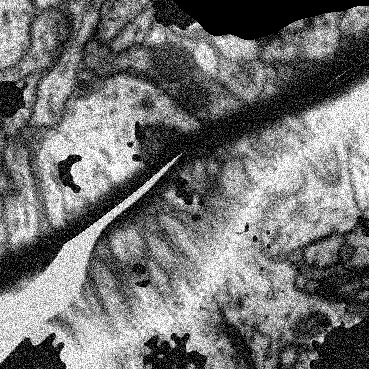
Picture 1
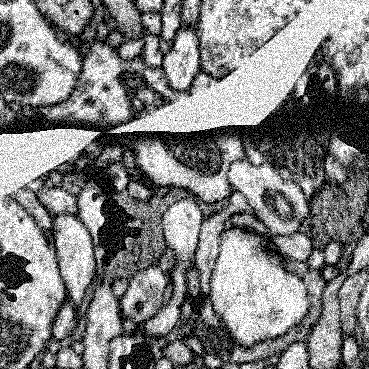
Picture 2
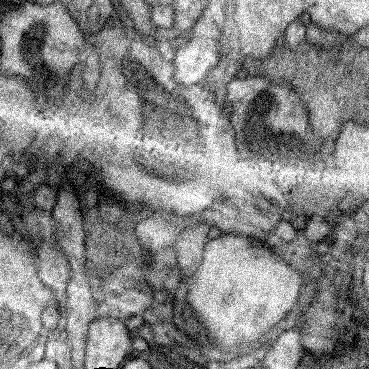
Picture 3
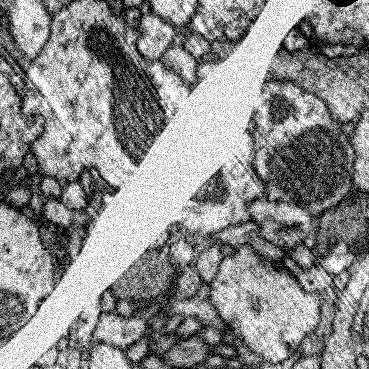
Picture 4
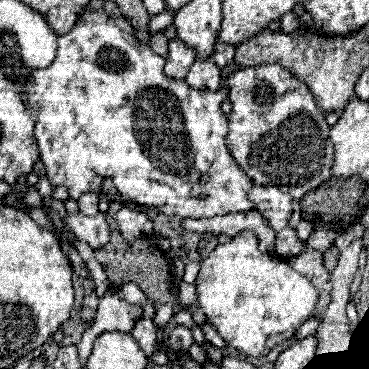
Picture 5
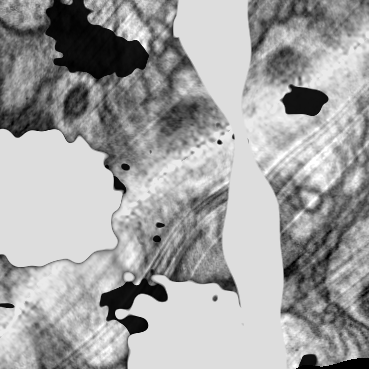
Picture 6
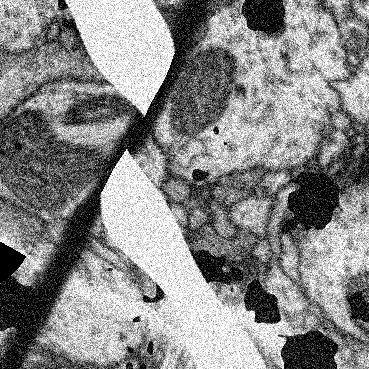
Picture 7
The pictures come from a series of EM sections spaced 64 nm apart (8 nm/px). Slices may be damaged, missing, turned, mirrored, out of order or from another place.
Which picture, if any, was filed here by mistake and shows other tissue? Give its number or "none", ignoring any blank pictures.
1

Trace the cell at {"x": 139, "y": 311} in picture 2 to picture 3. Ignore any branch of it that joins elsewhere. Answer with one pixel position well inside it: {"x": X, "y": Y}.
{"x": 125, "y": 278}

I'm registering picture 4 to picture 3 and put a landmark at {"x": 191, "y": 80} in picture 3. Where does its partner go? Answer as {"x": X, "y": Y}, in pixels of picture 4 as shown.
{"x": 155, "y": 55}

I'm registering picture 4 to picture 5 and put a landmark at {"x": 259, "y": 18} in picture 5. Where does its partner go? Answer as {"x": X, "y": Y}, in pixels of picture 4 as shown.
{"x": 240, "y": 15}

